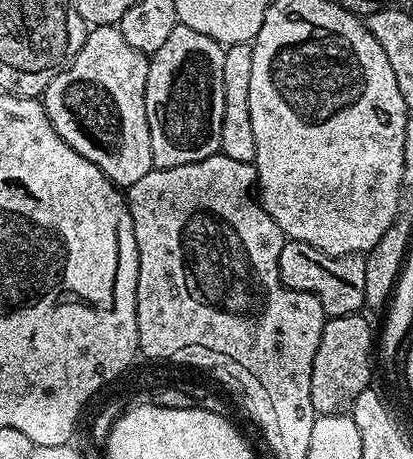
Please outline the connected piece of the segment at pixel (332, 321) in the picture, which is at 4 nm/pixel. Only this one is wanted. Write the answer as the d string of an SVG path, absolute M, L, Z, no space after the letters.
M359 313L340 317L328 317L321 331L321 343L317 343L317 355L313 355L313 375L309 379L309 391L313 395L316 414L347 413L351 404L372 384L371 378L371 325Z

